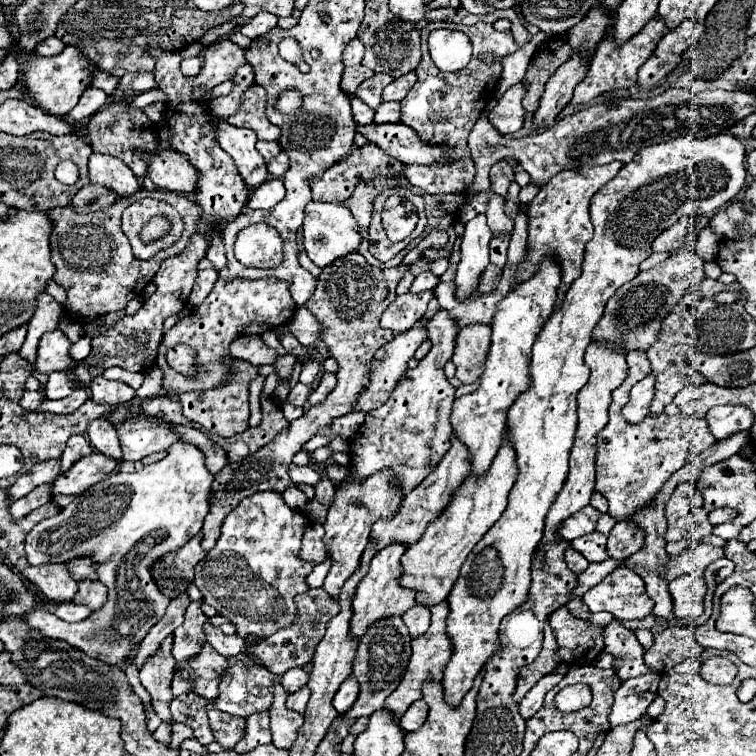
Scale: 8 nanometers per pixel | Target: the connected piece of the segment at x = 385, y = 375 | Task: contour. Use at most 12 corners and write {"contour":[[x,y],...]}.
{"contour":[[417,322],[377,350],[373,382],[355,410],[385,402],[405,374],[427,328]]}

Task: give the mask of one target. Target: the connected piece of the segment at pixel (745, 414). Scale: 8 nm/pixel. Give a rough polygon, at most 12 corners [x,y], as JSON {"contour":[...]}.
{"contour":[[715,406],[707,424],[717,442],[751,430],[745,406]]}

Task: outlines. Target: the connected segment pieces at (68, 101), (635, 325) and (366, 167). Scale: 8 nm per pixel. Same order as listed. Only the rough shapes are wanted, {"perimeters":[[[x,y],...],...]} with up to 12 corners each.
{"perimeters":[[[75,46],[33,56],[25,88],[33,104],[69,114],[97,66]],[[693,250],[617,288],[593,340],[647,350],[665,312],[705,278]],[[373,144],[309,180],[313,202],[341,204],[361,180],[405,164]]]}

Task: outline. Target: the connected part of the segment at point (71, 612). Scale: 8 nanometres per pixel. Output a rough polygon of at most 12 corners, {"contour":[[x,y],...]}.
{"contour":[[59,604],[55,616],[65,622],[81,622],[91,614],[87,606]]}

